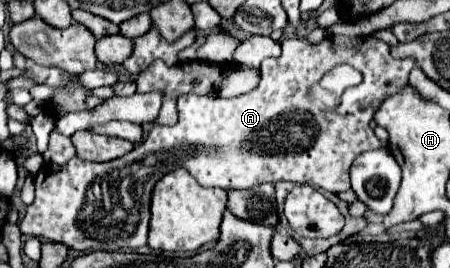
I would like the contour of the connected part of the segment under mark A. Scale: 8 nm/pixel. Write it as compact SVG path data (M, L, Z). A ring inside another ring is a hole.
M368 34L368 36L358 36L358 38L346 38L346 36L326 36L322 42L318 44L312 44L308 42L306 38L294 38L294 40L282 40L282 54L278 58L266 58L260 66L260 74L262 74L262 80L258 84L256 90L248 92L248 94L242 94L238 98L222 98L222 96L196 96L196 94L184 94L180 100L178 100L178 114L180 114L180 120L178 124L174 126L154 126L148 134L148 138L140 144L134 146L132 152L112 160L112 162L106 162L106 164L96 164L96 162L84 162L80 158L72 158L70 162L58 166L58 164L44 164L42 170L34 176L34 184L36 184L36 198L34 202L28 206L28 212L26 212L24 218L20 220L18 228L24 236L42 236L42 238L48 238L52 242L62 242L66 244L68 248L74 248L74 250L80 250L80 252L92 252L92 250L120 250L120 252L132 252L140 246L146 246L146 238L148 238L148 222L150 222L150 216L148 216L148 204L150 204L150 194L152 194L152 188L154 184L164 176L168 174L170 170L176 170L176 168L186 168L190 170L190 174L202 184L202 186L218 186L218 188L224 188L224 190L248 190L256 184L264 184L264 182L270 182L270 184L276 184L280 180L288 180L288 182L298 182L298 184L312 184L316 188L324 188L328 192L344 192L350 188L350 166L354 162L356 156L360 156L362 152L366 150L374 150L374 148L382 148L380 140L376 138L372 128L370 128L370 122L374 120L374 114L380 107L382 102L386 98L392 96L395 93L402 92L406 86L408 86L408 74L410 70L414 68L414 64L410 60L394 60L390 56L390 46L386 42L382 42L380 38L376 38L374 34ZM338 64L350 64L354 66L356 70L360 70L360 74L364 76L362 84L354 86L352 90L346 90L346 106L336 106L336 108L322 108L320 106L320 100L312 98L312 88L314 84L318 84L322 80L322 76L336 68ZM368 72L382 72L382 80L378 80L376 74L368 74Z

